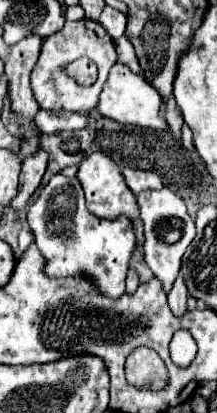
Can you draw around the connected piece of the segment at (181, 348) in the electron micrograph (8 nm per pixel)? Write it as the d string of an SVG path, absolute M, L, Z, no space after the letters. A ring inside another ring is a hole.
M179 329L173 335L173 341L171 341L171 359L173 359L173 363L185 367L185 365L189 365L193 361L195 353L197 353L195 339L191 337L189 331Z

